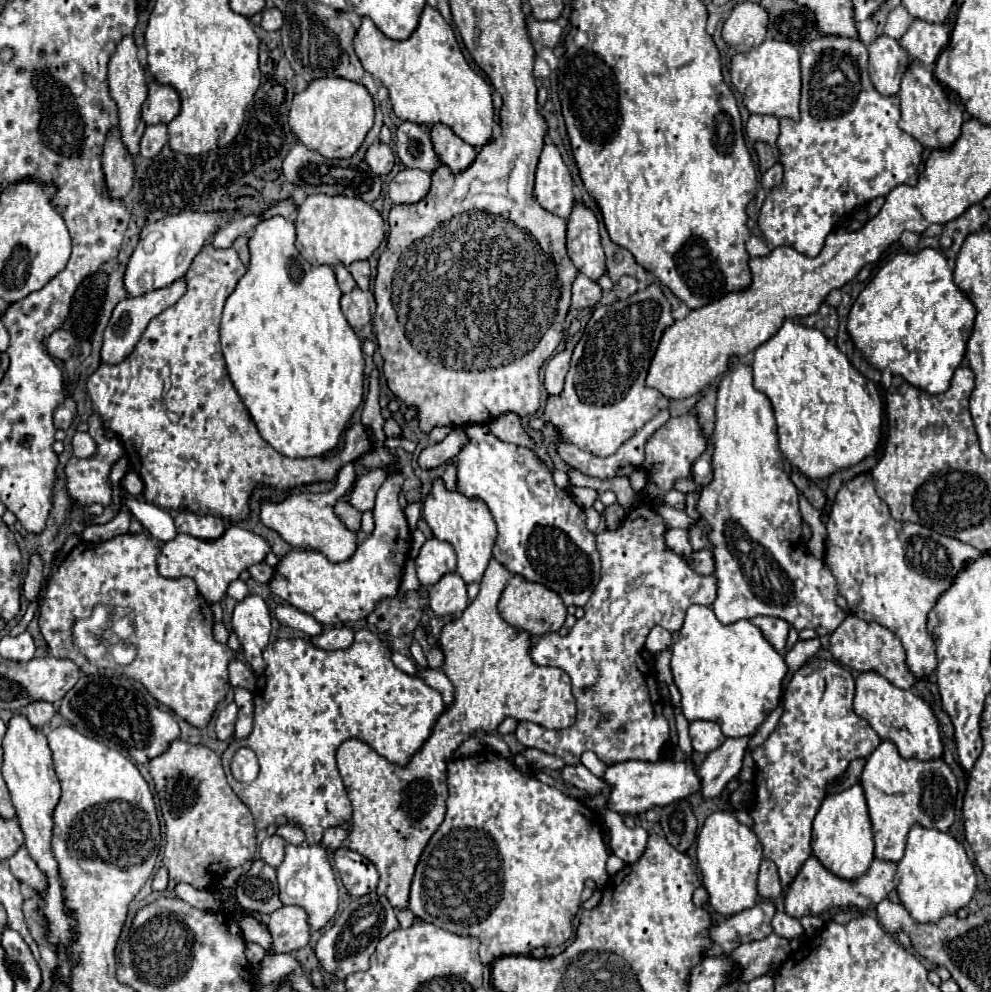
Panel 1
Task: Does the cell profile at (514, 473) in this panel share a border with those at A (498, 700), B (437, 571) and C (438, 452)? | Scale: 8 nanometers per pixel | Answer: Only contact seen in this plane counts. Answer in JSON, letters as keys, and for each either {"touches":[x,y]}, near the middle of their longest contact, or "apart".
{"A":{"touches":[503,565]},"B":"apart","C":{"touches":[463,444]}}

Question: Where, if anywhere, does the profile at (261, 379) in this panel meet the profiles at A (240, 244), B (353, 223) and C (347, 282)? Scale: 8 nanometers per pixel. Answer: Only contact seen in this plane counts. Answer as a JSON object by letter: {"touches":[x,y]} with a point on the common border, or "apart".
{"A":{"touches":[248,250]},"B":{"touches":[301,254]},"C":{"touches":[337,280]}}

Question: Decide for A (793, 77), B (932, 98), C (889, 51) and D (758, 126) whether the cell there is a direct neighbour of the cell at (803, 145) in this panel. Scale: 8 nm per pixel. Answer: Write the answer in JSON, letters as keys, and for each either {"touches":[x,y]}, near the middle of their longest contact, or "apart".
{"A":{"touches":[800,93]},"B":{"touches":[901,128]},"C":{"touches":[871,80]},"D":{"touches":[778,133]}}

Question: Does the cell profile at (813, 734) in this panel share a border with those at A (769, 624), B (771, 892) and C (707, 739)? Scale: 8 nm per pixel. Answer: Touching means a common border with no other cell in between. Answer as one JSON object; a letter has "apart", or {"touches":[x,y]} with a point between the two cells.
{"A":"apart","B":{"touches":[777,871]},"C":"apart"}

